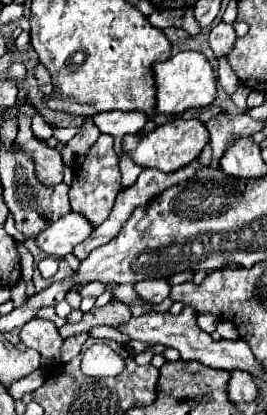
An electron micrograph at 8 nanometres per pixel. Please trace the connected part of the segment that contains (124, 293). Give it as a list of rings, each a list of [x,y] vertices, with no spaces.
[[[120,284],[118,288],[112,290],[112,296],[118,298],[120,302],[128,304],[128,306],[138,306],[138,304],[140,304],[140,302],[132,296],[132,286],[130,286],[130,284]]]

